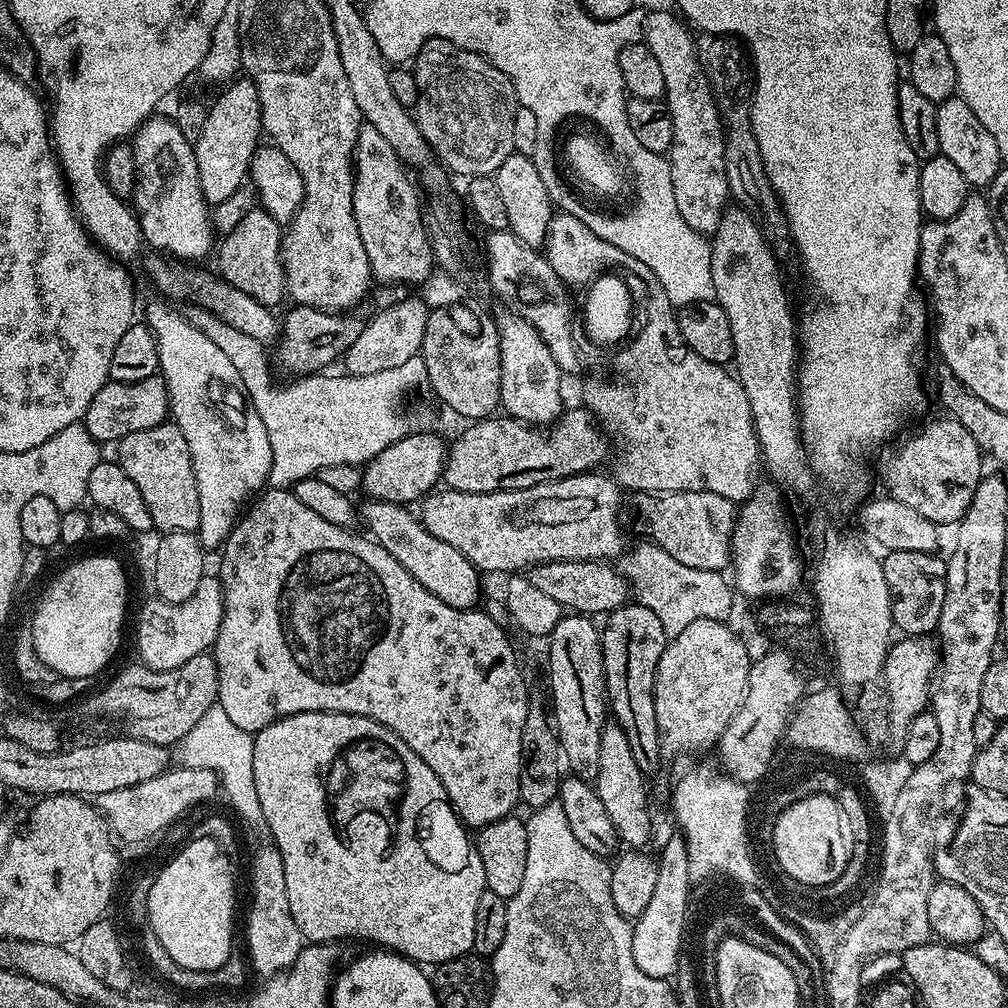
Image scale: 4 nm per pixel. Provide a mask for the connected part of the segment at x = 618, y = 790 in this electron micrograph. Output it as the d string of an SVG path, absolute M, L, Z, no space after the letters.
M614 722L605 723L602 742L598 745L598 774L594 787L598 798L602 798L602 806L606 806L606 814L610 814L610 822L614 822L621 845L632 850L643 849L652 836L652 812L648 809L648 784L644 780L647 780L646 773L634 762L626 734L622 734Z

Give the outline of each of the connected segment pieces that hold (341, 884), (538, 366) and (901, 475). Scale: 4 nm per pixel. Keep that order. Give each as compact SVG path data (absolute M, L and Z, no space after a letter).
M303 712L293 716L282 716L270 726L255 733L252 749L254 750L254 790L258 790L258 802L262 802L262 814L266 818L267 835L272 835L271 843L282 854L282 870L286 870L286 898L290 902L290 914L294 914L294 922L298 925L300 933L304 935L305 941L313 944L330 944L341 942L340 940L369 940L372 943L369 945L379 946L389 952L397 952L398 955L406 957L407 960L414 960L421 966L445 964L448 960L466 956L472 952L474 913L478 911L478 898L482 898L482 894L486 891L484 886L486 870L482 870L482 858L478 858L478 850L469 829L460 823L459 816L452 809L452 803L448 800L442 782L438 782L438 774L434 774L434 770L430 770L430 766L426 766L426 762L422 762L422 758L418 758L418 754L414 754L414 750L410 750L410 746L406 746L406 742L402 742L398 734L394 734L394 730L382 726L377 720L372 720L368 716L355 716L341 712Z
M504 314L496 320L500 331L500 357L502 358L502 390L500 402L503 411L515 420L523 420L533 426L548 426L565 407L560 397L562 373L550 346L542 342L538 330L530 326L519 314Z
M943 419L930 421L885 462L884 484L891 499L910 506L922 518L930 518L937 526L955 526L968 513L974 490L985 475L985 457L960 420Z

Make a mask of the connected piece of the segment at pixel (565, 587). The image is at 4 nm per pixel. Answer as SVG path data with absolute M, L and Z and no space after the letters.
M551 560L533 564L526 575L534 587L542 590L548 597L554 598L561 609L576 614L607 614L620 608L630 600L630 583L619 567L599 560Z

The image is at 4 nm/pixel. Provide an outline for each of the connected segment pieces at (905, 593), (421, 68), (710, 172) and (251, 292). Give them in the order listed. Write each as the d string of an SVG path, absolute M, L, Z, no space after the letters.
M914 550L888 552L885 557L882 563L895 631L904 636L932 636L942 618L942 602L946 602L947 563L939 555Z
M437 36L420 47L410 71L418 86L414 119L418 130L422 130L426 142L432 147L435 159L449 173L457 172L463 178L495 174L498 166L502 166L509 154L516 151L514 114L518 101L510 78L506 78L506 74L502 74L502 70L495 68L485 56L454 46L449 40Z
M649 11L644 18L642 42L650 54L654 54L658 66L662 66L664 100L674 122L670 178L674 182L678 214L682 214L686 226L694 231L711 234L720 224L730 200L724 169L724 123L720 120L720 109L712 96L708 75L696 57L693 33L689 25L675 11L672 12Z
M256 206L252 209L252 211L248 212L244 218L242 218L241 222L238 223L238 226L235 226L234 230L231 230L227 236L223 237L219 241L218 244L218 252L220 248L220 277L219 279L223 281L223 283L228 284L232 288L237 288L238 290L242 290L243 294L248 294L250 297L256 299L258 302L264 304L266 307L270 309L275 309L277 307L276 303L279 302L280 299L285 299L286 289L284 286L284 263L280 261L280 242L282 239L282 226L279 224L277 220L274 218L270 218L270 214L264 211L263 208Z

